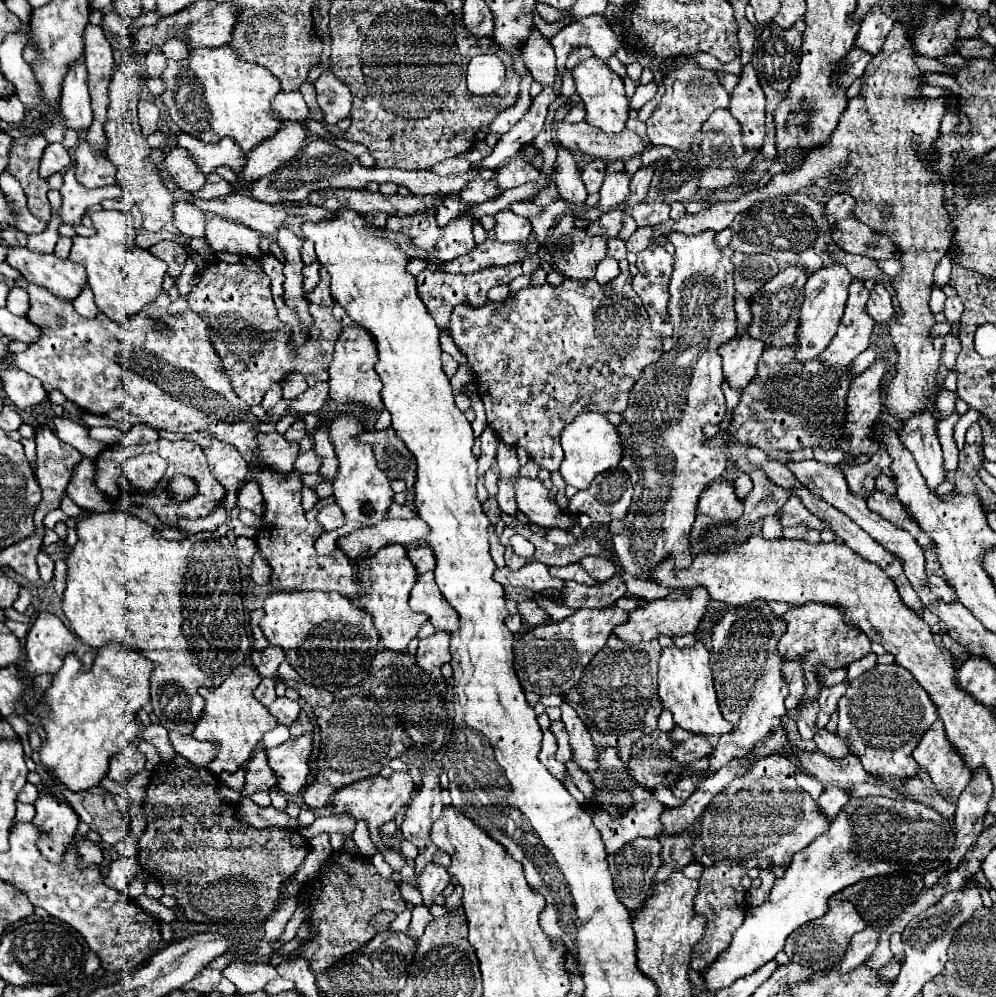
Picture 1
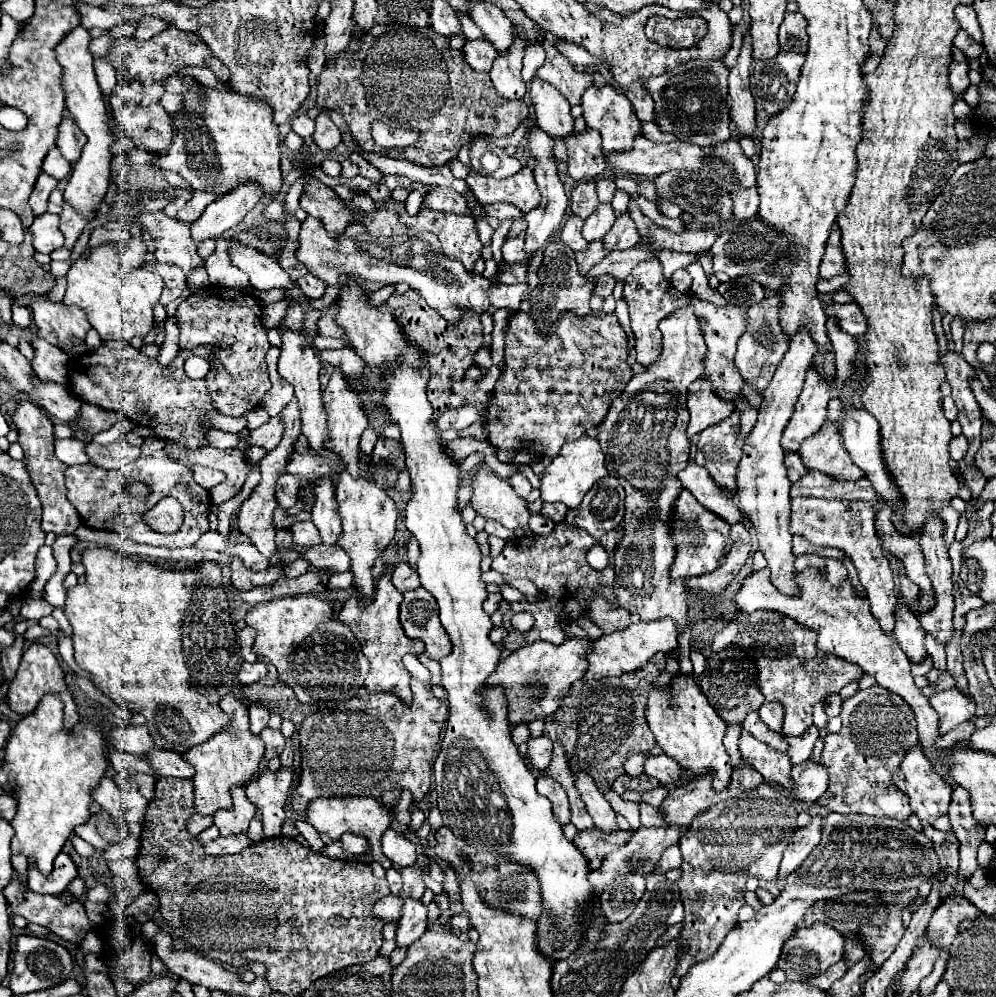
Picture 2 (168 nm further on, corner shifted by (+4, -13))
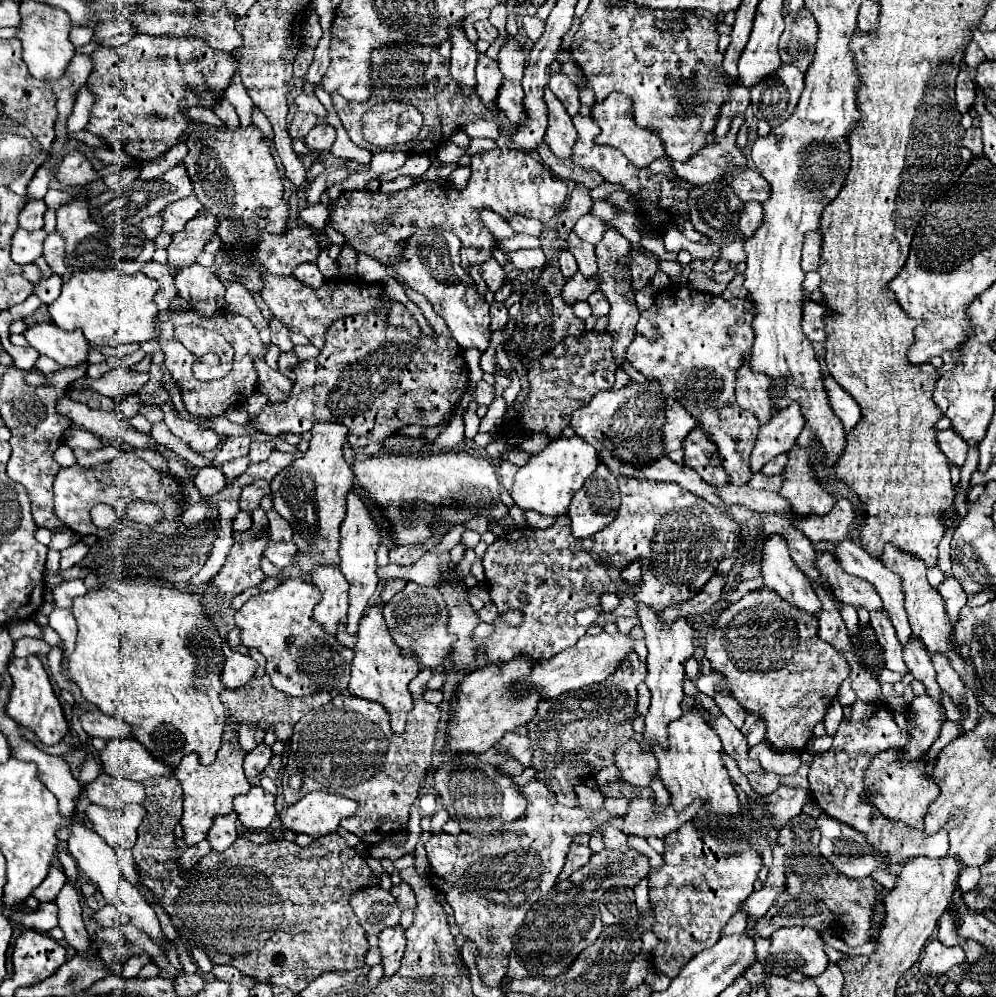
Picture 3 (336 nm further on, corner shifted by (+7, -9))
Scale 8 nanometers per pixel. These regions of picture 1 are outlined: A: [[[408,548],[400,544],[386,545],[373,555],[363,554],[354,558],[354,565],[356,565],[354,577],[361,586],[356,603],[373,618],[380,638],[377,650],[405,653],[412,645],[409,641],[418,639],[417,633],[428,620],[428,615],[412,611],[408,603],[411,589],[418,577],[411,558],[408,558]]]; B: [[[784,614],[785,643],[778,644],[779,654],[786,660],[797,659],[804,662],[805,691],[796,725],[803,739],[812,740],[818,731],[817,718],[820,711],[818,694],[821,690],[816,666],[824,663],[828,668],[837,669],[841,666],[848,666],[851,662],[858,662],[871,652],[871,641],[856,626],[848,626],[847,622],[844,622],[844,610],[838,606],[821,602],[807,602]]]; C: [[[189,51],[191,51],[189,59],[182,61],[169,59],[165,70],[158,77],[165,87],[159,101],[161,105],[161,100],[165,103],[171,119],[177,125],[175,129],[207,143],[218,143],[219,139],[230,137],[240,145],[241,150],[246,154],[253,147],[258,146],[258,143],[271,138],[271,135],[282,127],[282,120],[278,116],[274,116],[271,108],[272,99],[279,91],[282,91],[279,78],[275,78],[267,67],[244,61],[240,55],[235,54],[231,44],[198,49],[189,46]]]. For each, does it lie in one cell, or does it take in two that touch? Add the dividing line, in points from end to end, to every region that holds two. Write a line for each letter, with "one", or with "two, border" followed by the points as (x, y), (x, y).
A: one
B: one
C: one

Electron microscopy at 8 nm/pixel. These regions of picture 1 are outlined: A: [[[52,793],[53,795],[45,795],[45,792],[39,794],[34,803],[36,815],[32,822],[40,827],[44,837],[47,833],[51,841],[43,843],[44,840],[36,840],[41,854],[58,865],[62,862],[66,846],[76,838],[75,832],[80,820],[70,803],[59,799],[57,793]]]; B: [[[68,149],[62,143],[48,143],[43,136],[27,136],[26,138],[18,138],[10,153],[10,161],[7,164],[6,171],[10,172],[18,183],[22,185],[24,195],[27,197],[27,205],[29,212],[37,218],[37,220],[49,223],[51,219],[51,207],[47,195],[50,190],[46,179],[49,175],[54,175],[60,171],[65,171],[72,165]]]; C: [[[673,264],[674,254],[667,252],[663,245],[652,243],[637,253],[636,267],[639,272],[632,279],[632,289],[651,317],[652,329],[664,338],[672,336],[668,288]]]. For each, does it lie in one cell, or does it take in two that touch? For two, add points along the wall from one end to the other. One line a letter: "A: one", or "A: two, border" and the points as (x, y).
A: one
B: two, border (48, 143), (42, 151), (38, 166), (38, 174), (45, 180)
C: one

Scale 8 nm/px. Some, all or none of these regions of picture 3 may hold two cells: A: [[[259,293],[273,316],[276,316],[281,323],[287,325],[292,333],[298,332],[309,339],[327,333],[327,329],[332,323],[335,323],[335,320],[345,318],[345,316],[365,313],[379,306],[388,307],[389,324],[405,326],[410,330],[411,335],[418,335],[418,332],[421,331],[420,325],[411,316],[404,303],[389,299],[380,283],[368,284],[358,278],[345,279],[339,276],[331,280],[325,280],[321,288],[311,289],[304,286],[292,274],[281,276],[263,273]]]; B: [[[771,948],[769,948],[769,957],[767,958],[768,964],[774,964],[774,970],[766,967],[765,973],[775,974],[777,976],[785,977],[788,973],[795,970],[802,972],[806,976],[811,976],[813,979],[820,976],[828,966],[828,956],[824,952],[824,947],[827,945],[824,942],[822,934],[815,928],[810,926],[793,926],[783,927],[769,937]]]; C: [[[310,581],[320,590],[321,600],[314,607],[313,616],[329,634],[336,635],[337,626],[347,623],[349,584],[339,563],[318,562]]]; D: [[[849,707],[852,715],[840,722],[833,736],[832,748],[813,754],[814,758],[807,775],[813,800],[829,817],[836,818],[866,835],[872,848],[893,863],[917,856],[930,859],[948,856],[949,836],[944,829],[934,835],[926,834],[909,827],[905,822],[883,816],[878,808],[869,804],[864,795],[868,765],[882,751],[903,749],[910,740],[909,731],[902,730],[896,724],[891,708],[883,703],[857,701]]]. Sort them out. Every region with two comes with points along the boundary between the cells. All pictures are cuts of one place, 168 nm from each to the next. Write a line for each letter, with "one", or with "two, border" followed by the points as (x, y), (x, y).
A: one
B: one
C: one
D: one

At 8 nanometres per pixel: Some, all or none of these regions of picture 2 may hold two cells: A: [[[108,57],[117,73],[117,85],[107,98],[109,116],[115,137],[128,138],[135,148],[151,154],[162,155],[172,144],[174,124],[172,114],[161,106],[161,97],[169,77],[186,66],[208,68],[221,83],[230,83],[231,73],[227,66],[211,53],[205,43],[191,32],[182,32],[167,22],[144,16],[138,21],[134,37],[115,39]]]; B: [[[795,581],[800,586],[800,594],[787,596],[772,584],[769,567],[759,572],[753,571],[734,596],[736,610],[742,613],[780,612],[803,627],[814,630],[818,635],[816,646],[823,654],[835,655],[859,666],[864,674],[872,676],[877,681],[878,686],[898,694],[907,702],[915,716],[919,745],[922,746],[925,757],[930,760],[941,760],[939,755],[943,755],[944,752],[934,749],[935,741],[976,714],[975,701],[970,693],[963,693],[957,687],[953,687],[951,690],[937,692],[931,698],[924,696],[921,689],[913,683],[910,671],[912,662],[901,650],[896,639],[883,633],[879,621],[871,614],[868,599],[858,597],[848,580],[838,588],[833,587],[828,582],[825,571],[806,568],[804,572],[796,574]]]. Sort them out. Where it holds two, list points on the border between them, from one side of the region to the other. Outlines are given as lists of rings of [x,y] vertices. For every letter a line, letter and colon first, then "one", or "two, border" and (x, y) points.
A: two, border (168, 27), (165, 27), (149, 39), (134, 38)
B: two, border (928, 698), (929, 705), (938, 717), (937, 734), (939, 736)

